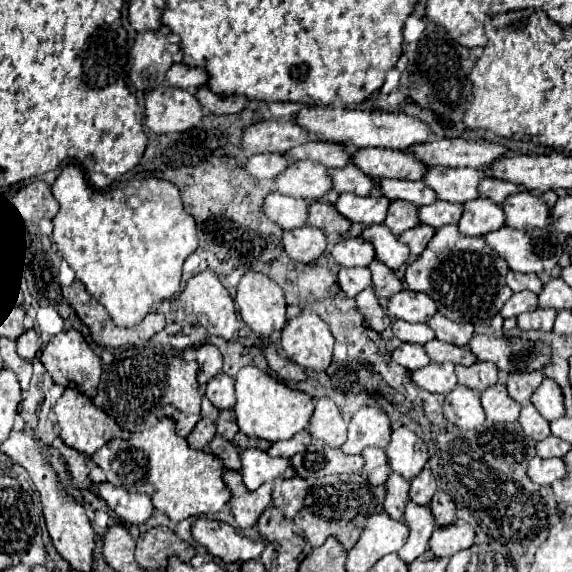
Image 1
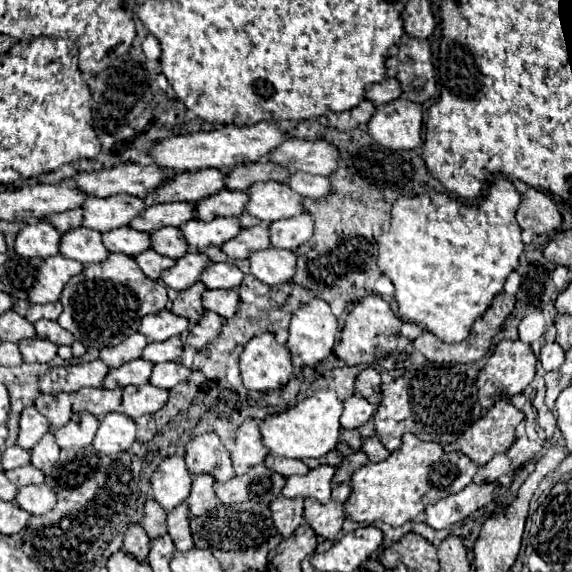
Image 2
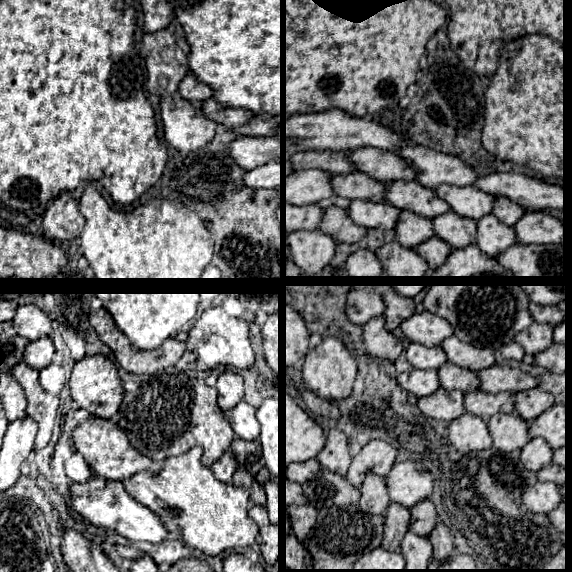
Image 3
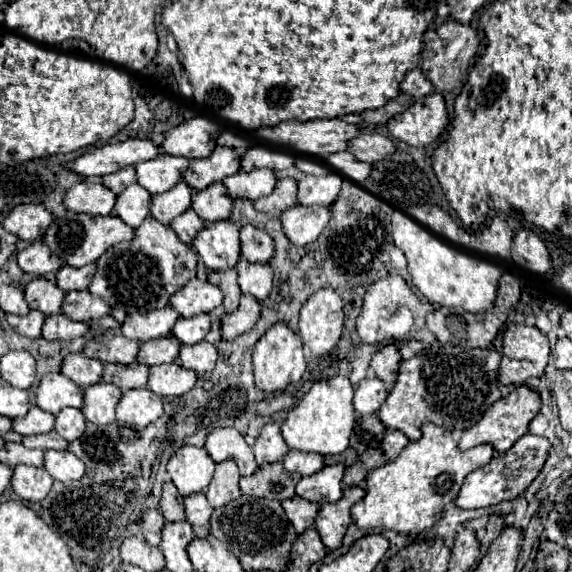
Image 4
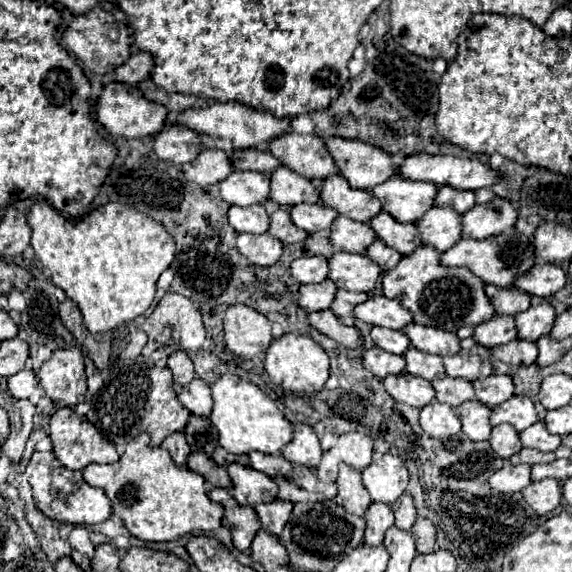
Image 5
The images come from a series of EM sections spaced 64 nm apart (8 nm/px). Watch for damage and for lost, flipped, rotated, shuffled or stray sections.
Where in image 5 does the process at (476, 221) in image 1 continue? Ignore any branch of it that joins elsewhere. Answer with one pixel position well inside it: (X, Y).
(439, 228)

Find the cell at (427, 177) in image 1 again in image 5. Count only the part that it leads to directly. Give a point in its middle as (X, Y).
(406, 201)

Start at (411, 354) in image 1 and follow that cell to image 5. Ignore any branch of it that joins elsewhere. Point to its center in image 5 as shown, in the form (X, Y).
(376, 362)

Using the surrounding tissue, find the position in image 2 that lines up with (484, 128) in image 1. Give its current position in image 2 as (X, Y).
(72, 155)

